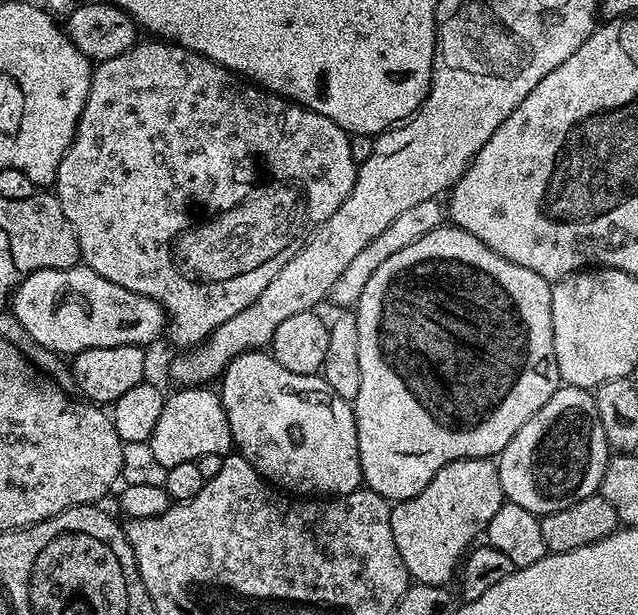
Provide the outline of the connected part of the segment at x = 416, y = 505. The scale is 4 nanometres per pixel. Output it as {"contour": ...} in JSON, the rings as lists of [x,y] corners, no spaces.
{"contour":[[[470,458],[442,466],[442,470],[438,470],[438,474],[434,474],[427,486],[414,494],[414,498],[401,500],[392,508],[390,530],[394,530],[394,546],[398,546],[398,554],[402,554],[409,577],[418,584],[447,585],[447,580],[457,575],[458,565],[466,553],[477,543],[476,535],[479,532],[481,535],[487,529],[490,518],[498,514],[505,502],[500,470],[495,459]]]}

